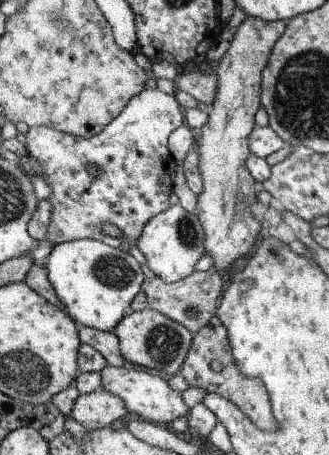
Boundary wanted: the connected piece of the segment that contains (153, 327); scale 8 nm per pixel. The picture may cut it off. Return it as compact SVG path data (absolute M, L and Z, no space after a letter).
M143 309L124 315L115 324L112 331L117 336L119 352L123 360L167 374L175 374L179 371L187 350L189 350L192 336L192 332L183 328L181 324L177 324L177 322L165 318L159 312L151 309Z

